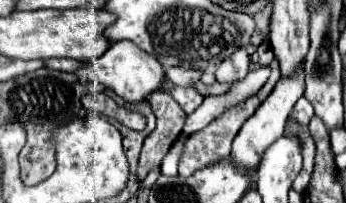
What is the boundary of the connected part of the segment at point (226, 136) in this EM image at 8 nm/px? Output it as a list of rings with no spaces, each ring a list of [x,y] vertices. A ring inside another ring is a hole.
[[[271,63],[269,67],[271,67],[271,77],[269,77],[269,81],[259,89],[257,95],[245,99],[243,103],[237,103],[237,105],[225,109],[225,111],[223,111],[215,121],[211,121],[205,129],[201,129],[201,131],[197,131],[197,133],[193,133],[193,135],[187,137],[185,147],[183,147],[183,153],[181,153],[181,159],[179,159],[179,173],[181,173],[181,175],[195,173],[197,169],[203,169],[205,165],[217,163],[217,161],[221,161],[221,157],[227,157],[227,155],[231,153],[231,143],[233,143],[235,135],[239,133],[241,125],[243,125],[243,123],[255,113],[255,109],[265,101],[265,97],[273,91],[275,83],[277,83],[279,77],[281,77],[281,73],[279,73],[279,65],[277,65],[277,63]]]

